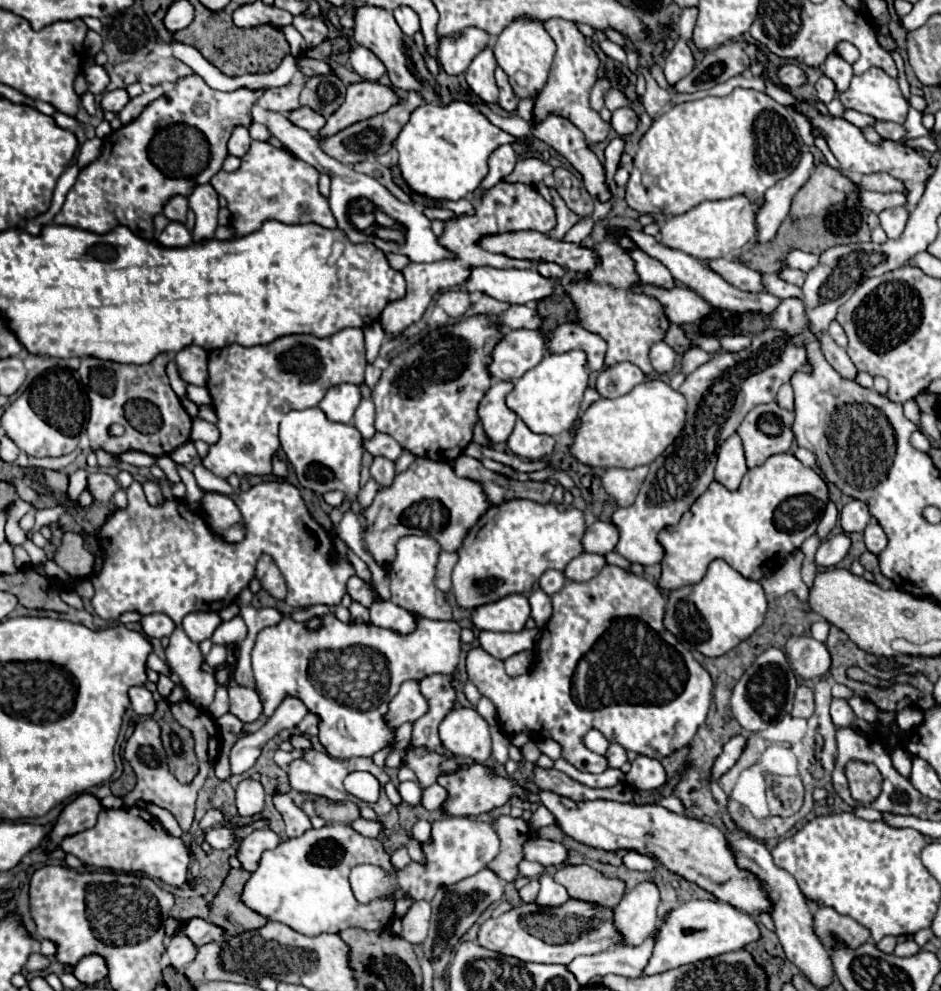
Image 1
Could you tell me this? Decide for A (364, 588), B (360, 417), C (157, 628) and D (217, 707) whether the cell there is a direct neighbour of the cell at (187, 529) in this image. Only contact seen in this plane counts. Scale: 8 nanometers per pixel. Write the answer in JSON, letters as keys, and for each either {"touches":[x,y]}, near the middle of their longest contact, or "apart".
{"A":{"touches":[346,584]},"B":"apart","C":{"touches":[167,615]},"D":{"touches":[213,696]}}

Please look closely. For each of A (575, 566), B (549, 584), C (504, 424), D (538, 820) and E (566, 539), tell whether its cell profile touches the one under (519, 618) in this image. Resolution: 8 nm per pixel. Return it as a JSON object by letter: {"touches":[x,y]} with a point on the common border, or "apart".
{"A":"apart","B":"apart","C":"apart","D":"apart","E":{"touches":[499,599]}}

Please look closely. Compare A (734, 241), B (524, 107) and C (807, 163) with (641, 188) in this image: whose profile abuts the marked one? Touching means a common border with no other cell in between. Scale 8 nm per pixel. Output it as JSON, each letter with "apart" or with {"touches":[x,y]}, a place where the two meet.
{"A":{"touches":[713,200]},"B":"apart","C":{"touches":[785,176]}}

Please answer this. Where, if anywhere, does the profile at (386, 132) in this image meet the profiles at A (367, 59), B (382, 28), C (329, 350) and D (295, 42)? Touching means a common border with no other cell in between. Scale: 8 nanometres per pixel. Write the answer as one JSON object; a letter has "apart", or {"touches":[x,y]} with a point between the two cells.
{"A":"apart","B":{"touches":[421,94]},"C":"apart","D":"apart"}

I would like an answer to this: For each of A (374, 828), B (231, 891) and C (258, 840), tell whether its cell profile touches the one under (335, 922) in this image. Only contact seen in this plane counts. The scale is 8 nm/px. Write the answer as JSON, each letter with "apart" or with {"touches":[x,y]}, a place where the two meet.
{"A":{"touches":[361,833]},"B":{"touches":[247,905]},"C":{"touches":[263,852]}}

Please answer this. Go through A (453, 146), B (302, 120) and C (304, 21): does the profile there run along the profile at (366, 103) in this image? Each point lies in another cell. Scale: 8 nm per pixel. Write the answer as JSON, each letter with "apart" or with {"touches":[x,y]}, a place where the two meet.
{"A":"apart","B":{"touches":[322,127]},"C":"apart"}

